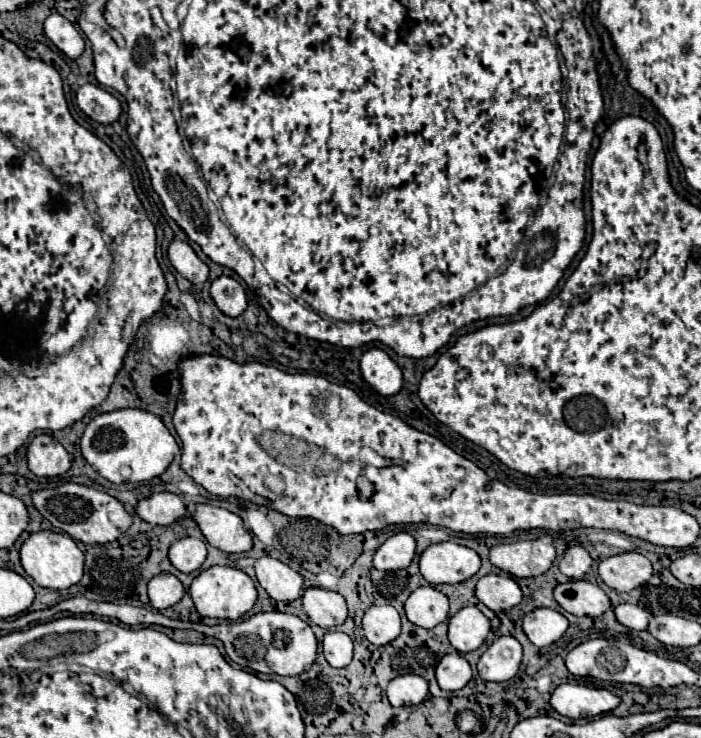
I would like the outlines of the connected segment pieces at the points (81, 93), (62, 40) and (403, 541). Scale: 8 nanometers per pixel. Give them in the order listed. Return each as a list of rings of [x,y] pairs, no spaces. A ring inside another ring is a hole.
[[[84,84],[76,92],[76,102],[80,110],[100,124],[112,124],[118,120],[122,106],[116,96],[98,88],[96,84]]]
[[[52,12],[44,22],[46,36],[54,42],[56,48],[60,48],[68,58],[76,60],[84,52],[84,40],[80,32],[74,28],[70,20],[60,16],[58,12]]]
[[[406,534],[390,536],[374,554],[374,568],[378,570],[400,570],[408,568],[416,554],[416,540]]]

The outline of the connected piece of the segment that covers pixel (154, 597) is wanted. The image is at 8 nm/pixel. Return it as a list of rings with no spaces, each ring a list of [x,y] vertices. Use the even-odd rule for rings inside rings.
[[[158,574],[148,582],[148,596],[150,596],[150,604],[156,610],[164,610],[182,600],[184,586],[172,574]]]

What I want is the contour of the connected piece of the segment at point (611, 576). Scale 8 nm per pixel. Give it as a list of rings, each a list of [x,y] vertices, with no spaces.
[[[624,552],[600,562],[598,574],[606,586],[618,592],[630,592],[646,584],[652,576],[652,564],[638,552]]]

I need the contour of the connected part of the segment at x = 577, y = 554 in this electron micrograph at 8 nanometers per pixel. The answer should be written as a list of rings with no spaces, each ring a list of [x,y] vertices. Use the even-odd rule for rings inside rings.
[[[570,546],[560,558],[560,572],[572,580],[580,580],[592,566],[592,558],[586,548]]]

